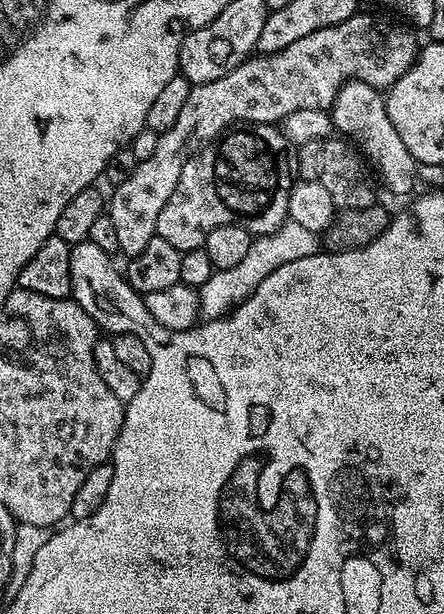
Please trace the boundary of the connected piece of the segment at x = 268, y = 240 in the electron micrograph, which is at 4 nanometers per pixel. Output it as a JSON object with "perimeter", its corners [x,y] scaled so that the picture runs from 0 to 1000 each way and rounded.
{"perimeter":[[[649,357],[628,370],[617,373],[617,379],[579,383],[568,391],[563,406],[554,410],[538,432],[523,433],[520,438],[480,440],[473,458],[464,464],[446,469],[450,477],[450,520],[495,520],[502,513],[514,513],[536,497],[545,497],[617,445],[617,438],[628,438],[633,432],[653,432],[653,425],[680,425],[680,419],[707,419],[723,407],[725,389],[721,383],[698,379],[698,373],[671,366],[671,360]]]}

